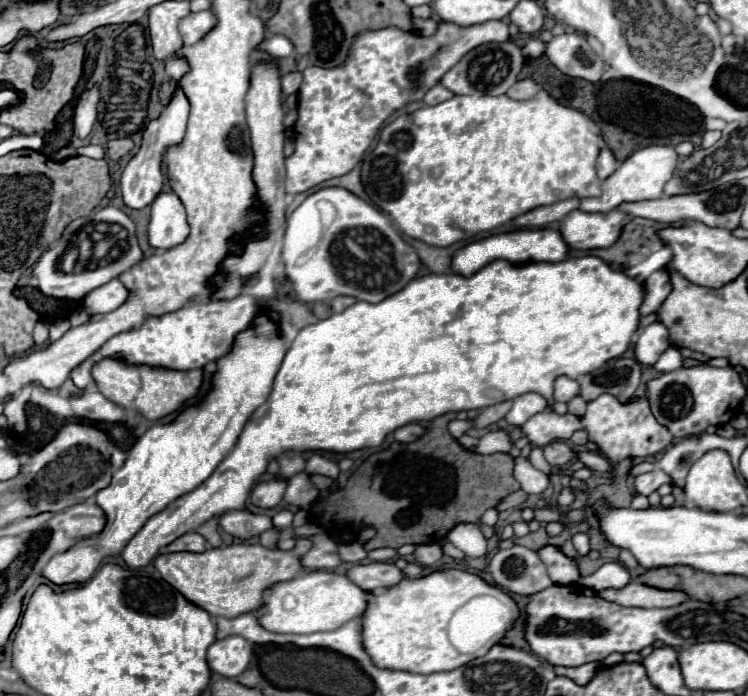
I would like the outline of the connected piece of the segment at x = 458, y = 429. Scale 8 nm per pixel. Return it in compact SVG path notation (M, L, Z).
M454 419L448 424L448 431L450 434L458 439L472 427L471 420Z

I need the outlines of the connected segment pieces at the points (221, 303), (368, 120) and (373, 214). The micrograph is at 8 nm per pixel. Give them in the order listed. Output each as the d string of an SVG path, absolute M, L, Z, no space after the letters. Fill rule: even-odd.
M240 294L234 300L210 300L204 304L188 304L180 312L148 318L138 330L110 338L100 348L96 358L112 356L122 358L130 364L148 364L172 370L202 368L210 360L218 360L230 350L234 336L250 326L258 304L260 300L250 294Z
M440 22L438 32L430 38L410 34L398 28L382 28L372 32L362 32L354 40L350 58L346 60L346 66L340 66L338 70L322 70L318 66L308 66L304 70L304 80L300 86L300 102L298 102L298 122L294 124L294 136L296 136L296 150L292 156L286 158L286 192L298 194L306 192L324 180L348 174L360 160L362 154L368 150L372 140L376 138L380 124L384 120L404 108L410 102L422 100L424 94L440 82L440 78L458 64L458 60L468 54L472 48L488 42L506 42L510 38L508 34L508 22L484 22L482 26L468 26L462 30L460 26L454 26L450 22Z
M340 186L312 192L288 216L282 260L286 278L302 302L330 302L344 294L364 302L380 302L402 290L420 268L416 250L402 240L390 218Z

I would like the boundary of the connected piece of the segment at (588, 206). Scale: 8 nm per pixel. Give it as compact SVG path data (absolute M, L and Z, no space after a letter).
M648 146L636 150L618 166L614 174L610 174L602 182L602 194L598 198L582 198L580 208L584 212L610 212L618 208L622 202L642 202L642 200L662 198L664 194L662 188L670 180L670 174L674 172L676 164L678 164L678 154L672 146Z

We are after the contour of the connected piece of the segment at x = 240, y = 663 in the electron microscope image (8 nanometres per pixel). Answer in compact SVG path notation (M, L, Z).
M226 636L222 640L216 640L206 654L208 666L212 672L234 678L242 674L252 658L252 646L242 636Z

